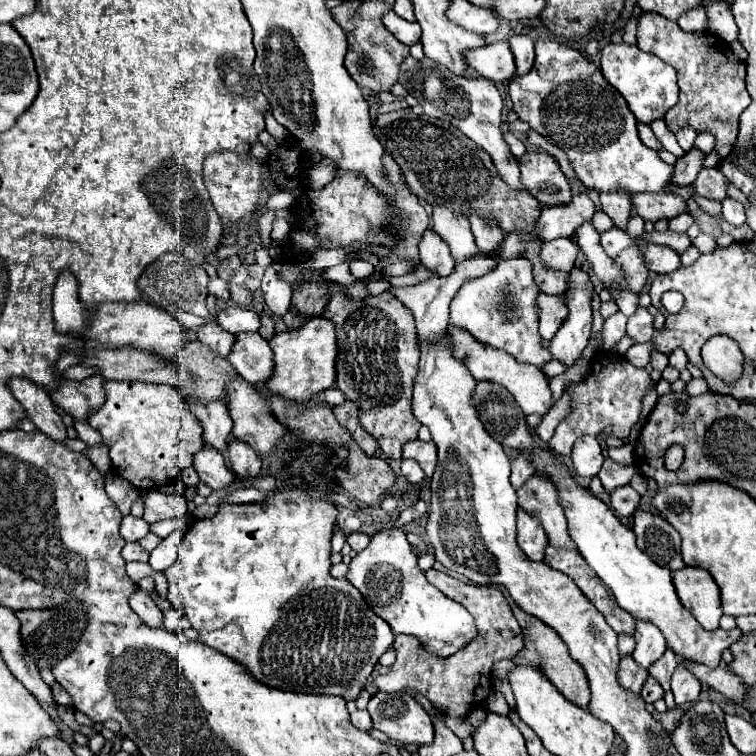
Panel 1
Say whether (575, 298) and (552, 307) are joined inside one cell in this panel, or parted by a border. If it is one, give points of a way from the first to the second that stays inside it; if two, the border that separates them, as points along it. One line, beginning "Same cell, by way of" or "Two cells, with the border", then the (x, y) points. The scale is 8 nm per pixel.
Two cells, with the border (558, 330), (560, 329), (560, 326), (562, 326), (564, 318), (566, 318), (567, 316), (566, 305), (562, 302), (560, 296)

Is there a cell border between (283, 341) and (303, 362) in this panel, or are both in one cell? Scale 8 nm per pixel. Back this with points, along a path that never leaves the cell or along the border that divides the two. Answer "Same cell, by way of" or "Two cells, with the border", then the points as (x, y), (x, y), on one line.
Same cell, by way of (299, 353)

